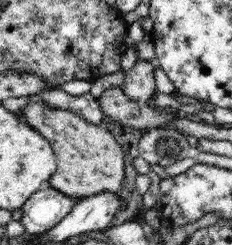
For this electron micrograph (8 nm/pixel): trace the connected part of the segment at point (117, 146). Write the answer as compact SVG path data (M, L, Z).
M33 101L22 108L23 120L47 139L54 150L57 168L48 185L67 197L81 200L104 192L120 195L125 178L125 144L116 134L100 125L87 122L69 110L53 109L43 101Z

